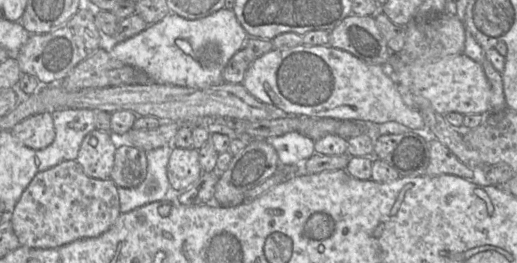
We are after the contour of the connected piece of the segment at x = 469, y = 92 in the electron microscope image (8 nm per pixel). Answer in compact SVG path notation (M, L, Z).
M464 53L446 56L426 64L409 63L414 94L427 99L433 109L444 115L449 112L487 114L490 112L491 85L480 63Z

